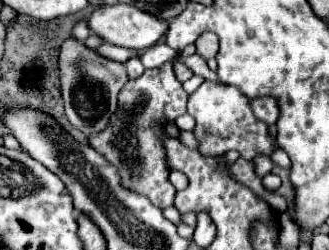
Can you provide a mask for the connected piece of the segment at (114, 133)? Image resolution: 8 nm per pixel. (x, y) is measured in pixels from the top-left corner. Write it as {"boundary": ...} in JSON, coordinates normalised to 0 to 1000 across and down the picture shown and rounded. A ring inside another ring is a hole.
{"boundary":[[[520,252],[495,260],[489,276],[441,276],[422,316],[392,324],[368,356],[362,428],[343,452],[325,516],[313,516],[313,532],[295,532],[289,548],[271,548],[271,580],[283,580],[289,604],[337,644],[350,676],[362,676],[368,740],[422,780],[441,780],[483,836],[520,828],[538,764],[514,724],[520,676],[508,660],[508,612],[495,612],[495,564],[459,508],[465,492],[502,508],[544,460],[556,460],[568,444],[568,388],[574,380],[562,372],[556,340],[532,316]]]}

